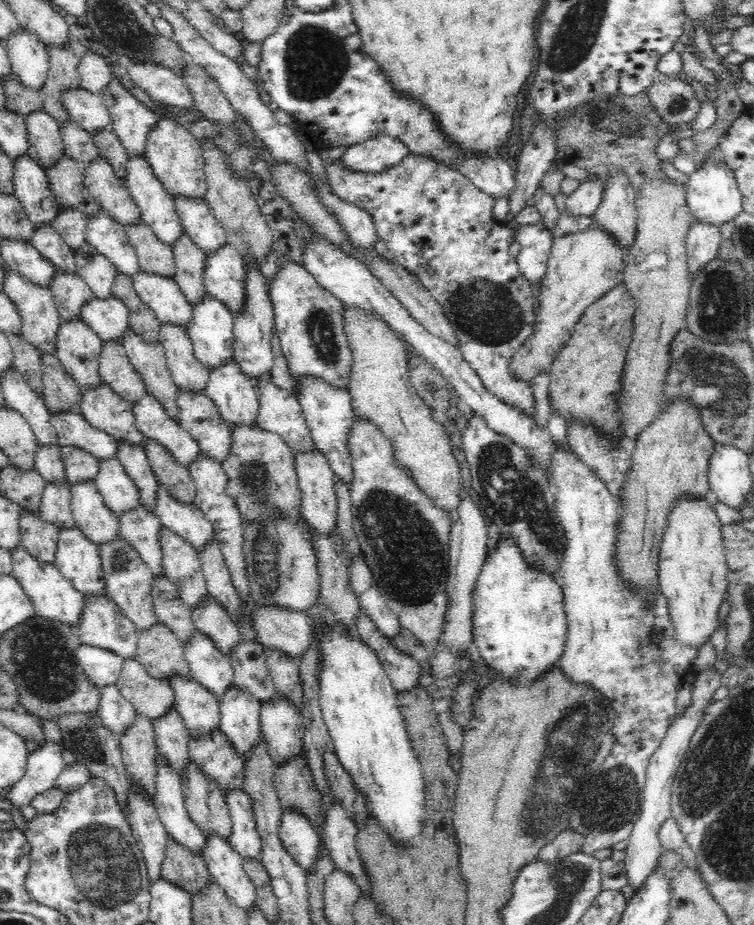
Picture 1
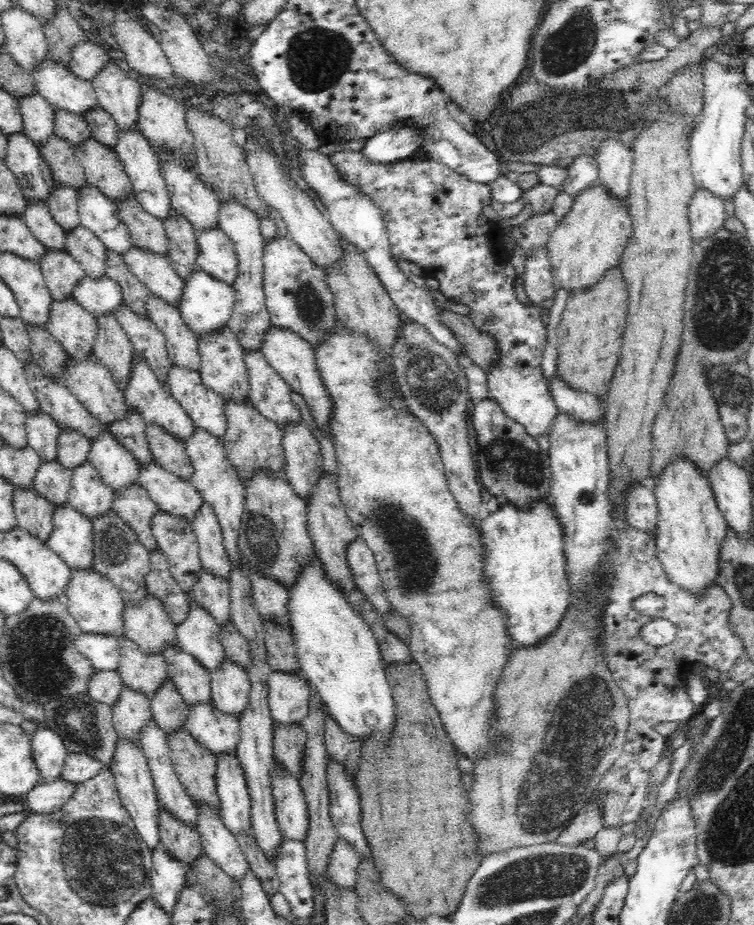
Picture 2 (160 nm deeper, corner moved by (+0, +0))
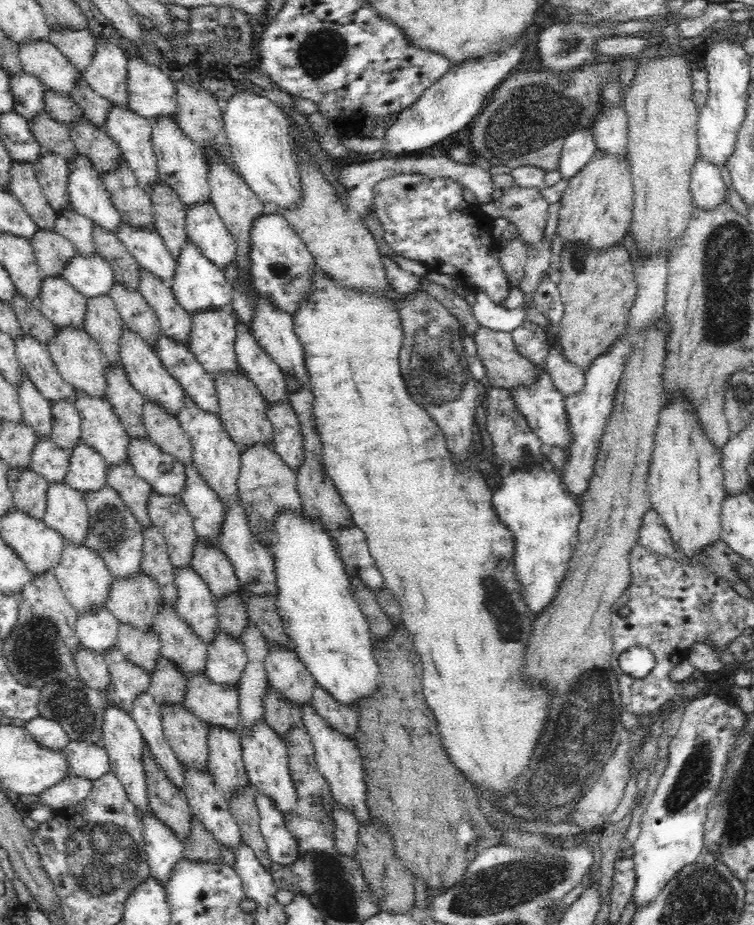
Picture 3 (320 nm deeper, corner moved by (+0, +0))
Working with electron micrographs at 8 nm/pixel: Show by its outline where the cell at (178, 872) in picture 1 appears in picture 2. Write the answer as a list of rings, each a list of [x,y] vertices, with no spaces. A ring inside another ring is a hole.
[[[159,805],[158,822],[162,847],[188,868],[203,852],[197,827],[184,825],[162,805]]]

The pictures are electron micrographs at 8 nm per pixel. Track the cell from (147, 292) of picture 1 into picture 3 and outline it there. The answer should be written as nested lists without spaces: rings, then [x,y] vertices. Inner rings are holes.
[[[122,221],[115,228],[115,233],[138,261],[141,269],[150,271],[154,277],[160,278],[169,287],[172,286],[177,262],[156,229],[132,226]]]

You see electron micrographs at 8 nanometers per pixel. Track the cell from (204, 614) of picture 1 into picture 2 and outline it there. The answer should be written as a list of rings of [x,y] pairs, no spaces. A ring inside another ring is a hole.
[[[202,569],[196,586],[187,596],[190,602],[198,603],[202,609],[208,611],[220,626],[230,621],[230,588],[229,577],[218,577]]]

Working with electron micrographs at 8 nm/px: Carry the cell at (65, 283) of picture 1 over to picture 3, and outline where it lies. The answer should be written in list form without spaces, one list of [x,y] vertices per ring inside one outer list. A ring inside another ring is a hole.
[[[39,228],[29,241],[43,278],[62,275],[66,263],[76,256],[74,245],[55,230]]]

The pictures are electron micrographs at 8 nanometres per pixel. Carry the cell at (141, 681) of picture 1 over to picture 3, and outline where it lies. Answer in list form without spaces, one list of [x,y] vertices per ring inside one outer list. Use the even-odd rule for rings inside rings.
[[[122,623],[116,645],[130,664],[142,667],[148,674],[154,670],[161,655],[160,637],[153,628],[144,632]]]

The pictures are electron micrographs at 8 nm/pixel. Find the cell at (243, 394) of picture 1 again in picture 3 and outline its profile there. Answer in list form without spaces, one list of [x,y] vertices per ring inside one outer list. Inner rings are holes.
[[[228,308],[204,310],[192,314],[192,326],[189,334],[189,349],[207,373],[216,376],[219,372],[240,369],[235,353],[236,321]]]

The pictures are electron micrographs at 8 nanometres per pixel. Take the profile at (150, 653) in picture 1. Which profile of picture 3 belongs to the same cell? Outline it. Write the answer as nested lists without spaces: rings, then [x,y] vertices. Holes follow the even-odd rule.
[[[140,570],[137,575],[124,580],[114,579],[105,606],[118,618],[120,624],[132,625],[146,632],[153,628],[152,621],[162,602],[163,595],[158,582]]]

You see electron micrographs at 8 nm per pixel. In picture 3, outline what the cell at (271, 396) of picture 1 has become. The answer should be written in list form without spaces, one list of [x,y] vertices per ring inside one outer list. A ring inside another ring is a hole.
[[[227,307],[236,321],[235,353],[244,375],[256,385],[267,404],[288,403],[285,374],[280,366],[264,352],[250,328],[238,322],[237,312]]]

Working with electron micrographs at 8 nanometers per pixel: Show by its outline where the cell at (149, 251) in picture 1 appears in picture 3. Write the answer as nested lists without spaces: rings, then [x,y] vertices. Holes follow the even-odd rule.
[[[124,158],[119,160],[116,170],[104,174],[101,180],[124,223],[156,229],[151,198],[141,188]]]

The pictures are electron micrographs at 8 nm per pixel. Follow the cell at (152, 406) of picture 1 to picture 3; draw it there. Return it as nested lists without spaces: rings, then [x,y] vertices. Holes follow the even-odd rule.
[[[128,327],[123,328],[123,337],[119,342],[119,355],[121,363],[128,373],[128,379],[132,387],[144,397],[144,400],[156,401],[168,412],[177,416],[183,406],[185,397],[184,389],[178,383],[178,379],[172,376],[167,366],[160,360],[159,354],[139,334],[134,333]]]

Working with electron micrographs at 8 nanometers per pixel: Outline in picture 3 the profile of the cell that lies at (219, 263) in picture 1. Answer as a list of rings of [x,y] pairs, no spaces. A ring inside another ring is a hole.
[[[212,201],[186,208],[187,238],[216,267],[224,270],[236,256],[236,238],[224,224]]]

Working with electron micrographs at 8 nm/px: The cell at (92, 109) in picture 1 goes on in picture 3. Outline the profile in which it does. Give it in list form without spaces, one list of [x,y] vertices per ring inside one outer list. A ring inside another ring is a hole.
[[[28,42],[19,46],[24,72],[36,76],[45,88],[61,96],[72,96],[72,88],[83,77],[70,60],[52,43]]]

